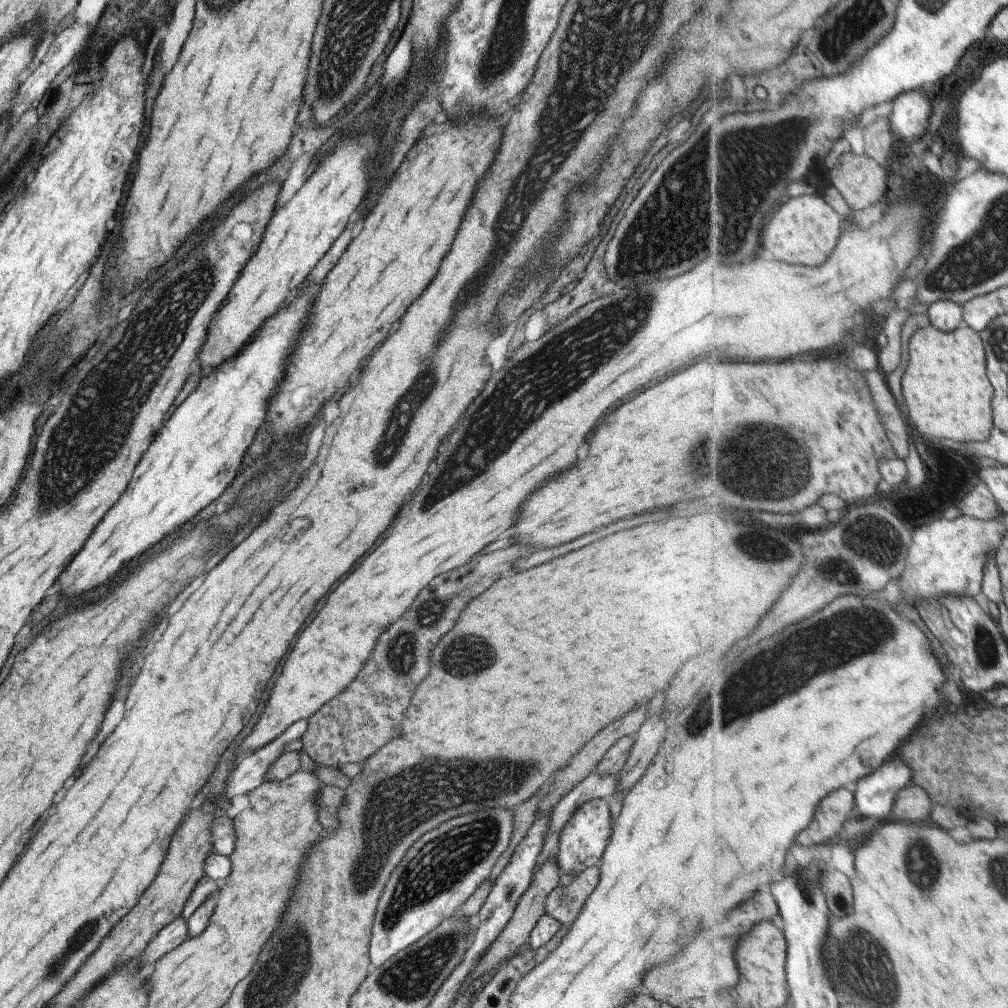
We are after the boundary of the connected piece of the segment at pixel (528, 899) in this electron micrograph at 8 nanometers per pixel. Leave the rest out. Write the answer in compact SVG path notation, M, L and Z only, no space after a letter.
M551 854L549 858L547 858L547 862L543 862L539 868L537 868L537 872L532 872L532 878L530 879L529 886L527 886L527 890L523 892L521 898L517 902L513 913L511 914L511 918L505 927L499 932L499 935L495 937L495 940L491 942L489 948L487 948L487 952L481 956L481 960L475 964L475 968L467 974L467 978L465 978L465 982L461 984L461 990L459 990L459 994L457 996L461 996L461 994L465 994L465 990L467 990L467 986L471 984L471 982L475 982L481 974L487 974L487 972L491 972L491 968L496 970L499 965L505 961L508 957L511 957L517 950L526 945L527 938L529 938L529 932L534 930L535 924L537 920L541 918L543 915L543 902L545 902L545 898L549 896L549 892L558 885L558 876L561 874L560 869L557 868L557 862L555 862L554 854Z

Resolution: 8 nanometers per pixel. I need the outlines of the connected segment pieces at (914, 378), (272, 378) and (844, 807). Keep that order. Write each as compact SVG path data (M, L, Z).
M933 325L917 330L908 342L909 362L903 373L901 386L905 405L909 410L916 431L924 438L945 438L957 443L984 443L994 429L993 399L996 393L988 377L988 357L984 339L969 325L954 331L942 331Z
M297 292L297 296L279 310L277 316L269 318L253 336L253 340L229 362L207 374L199 380L197 388L177 406L177 410L169 416L161 432L153 438L141 460L137 462L137 468L133 470L133 476L127 484L125 496L121 494L117 504L105 512L101 524L89 534L89 540L85 540L83 548L77 550L77 556L65 566L61 572L57 584L65 598L77 598L95 586L101 586L109 582L129 560L139 556L141 552L149 550L149 546L157 544L159 540L171 536L179 526L183 526L187 520L191 520L195 514L199 514L209 502L213 502L225 486L231 482L235 470L241 464L241 458L251 444L251 438L255 430L261 426L265 416L265 406L269 396L277 388L277 380L281 378L283 364L287 362L287 356L291 352L291 344L297 336L297 330L301 328L305 314L309 310L311 300L305 300L307 292Z
M847 788L837 790L825 802L822 801L816 812L816 819L799 835L799 846L815 846L827 843L835 836L842 835L845 823L854 816L856 792Z

